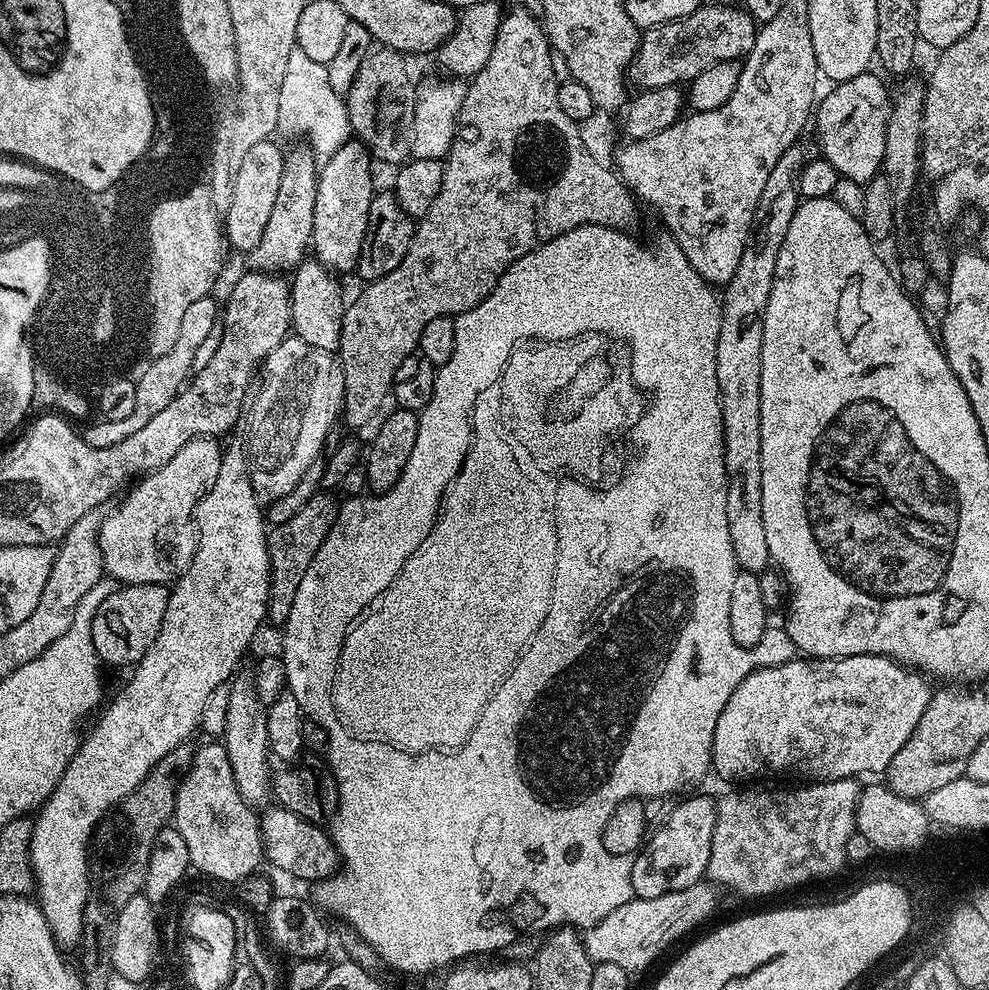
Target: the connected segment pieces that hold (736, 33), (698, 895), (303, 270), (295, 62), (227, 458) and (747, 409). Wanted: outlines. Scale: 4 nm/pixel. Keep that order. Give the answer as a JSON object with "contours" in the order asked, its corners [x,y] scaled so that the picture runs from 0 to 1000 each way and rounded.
{"contours":[[[[713,3],[702,10],[702,14],[650,29],[643,58],[635,69],[638,84],[643,84],[642,88],[650,91],[699,83],[706,75],[710,75],[710,71],[726,63],[747,62],[755,57],[762,46],[765,31],[765,21],[751,7]]],[[[709,891],[694,895],[694,899],[681,899],[677,903],[665,903],[665,907],[643,905],[633,915],[617,919],[609,931],[589,942],[593,964],[603,973],[621,972],[637,984],[655,978],[687,945],[704,937],[724,917],[725,894]]],[[[308,261],[294,276],[291,296],[291,308],[295,318],[294,334],[301,341],[305,341],[305,345],[313,345],[313,349],[322,349],[334,357],[343,353],[350,310],[348,295],[340,283],[343,283],[341,276],[335,275],[329,267],[319,261]]],[[[297,47],[288,70],[283,93],[281,129],[306,141],[321,161],[329,162],[338,157],[355,140],[351,104],[333,85],[332,68],[314,61],[305,51]]],[[[239,442],[235,454],[224,456],[220,483],[216,483],[216,491],[212,491],[210,498],[200,507],[196,524],[200,538],[198,559],[190,575],[173,591],[171,610],[159,646],[132,676],[133,684],[118,701],[117,708],[100,720],[101,728],[94,733],[93,740],[80,748],[59,794],[55,794],[48,808],[40,813],[32,831],[30,871],[34,905],[51,939],[57,944],[58,954],[65,960],[76,959],[82,953],[85,941],[85,920],[91,894],[89,861],[97,832],[110,823],[113,812],[120,813],[127,809],[144,786],[148,786],[148,782],[152,782],[152,778],[156,778],[156,774],[164,770],[172,758],[187,751],[190,742],[201,736],[208,705],[212,705],[220,693],[236,686],[235,678],[250,661],[251,649],[258,644],[263,629],[268,629],[271,620],[273,568],[269,521],[253,487],[251,459],[247,456],[246,443]]],[[[802,147],[787,160],[787,168],[779,172],[779,181],[766,204],[760,236],[750,253],[750,262],[742,281],[730,291],[730,329],[726,333],[724,373],[732,431],[732,466],[734,467],[734,523],[738,531],[738,547],[742,552],[745,575],[765,580],[778,573],[781,561],[775,552],[775,535],[770,531],[770,337],[772,318],[779,305],[783,273],[787,269],[787,253],[799,232],[799,224],[807,205],[807,183],[815,157]]]]}

